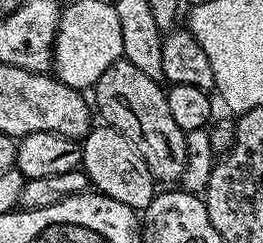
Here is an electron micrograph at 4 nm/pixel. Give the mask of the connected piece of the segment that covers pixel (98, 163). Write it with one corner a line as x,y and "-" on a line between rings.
107,124
93,125
84,135
82,169
87,174
89,183
99,193
110,196
110,200
118,200
118,204
126,204
126,208
137,212
143,212
158,193
156,177
150,168
146,168
146,160
142,160
138,148
134,148
134,144
130,144
122,132

